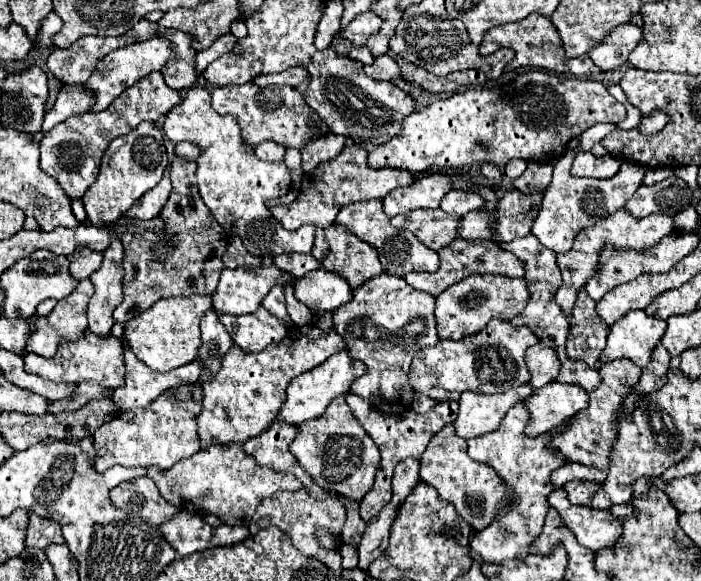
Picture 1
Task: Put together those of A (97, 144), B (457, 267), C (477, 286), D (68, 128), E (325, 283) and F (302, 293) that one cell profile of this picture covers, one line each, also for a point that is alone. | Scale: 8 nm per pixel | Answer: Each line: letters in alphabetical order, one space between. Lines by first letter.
A D
B
C
E F

